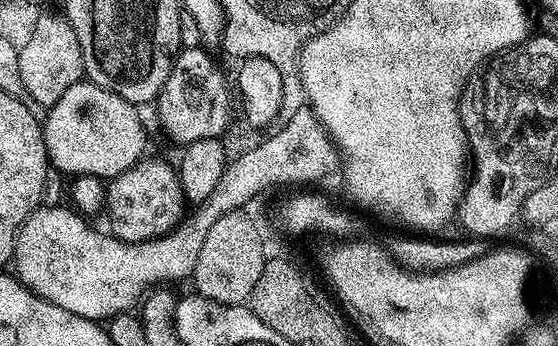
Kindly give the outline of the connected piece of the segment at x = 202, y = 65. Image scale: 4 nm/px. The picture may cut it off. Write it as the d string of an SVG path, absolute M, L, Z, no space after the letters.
M206 48L183 49L171 62L171 70L165 79L163 89L157 98L159 105L159 121L163 124L168 135L175 141L180 141L180 146L192 145L197 139L222 138L227 124L231 121L231 93L227 90L227 77L219 70L219 65L210 57Z

